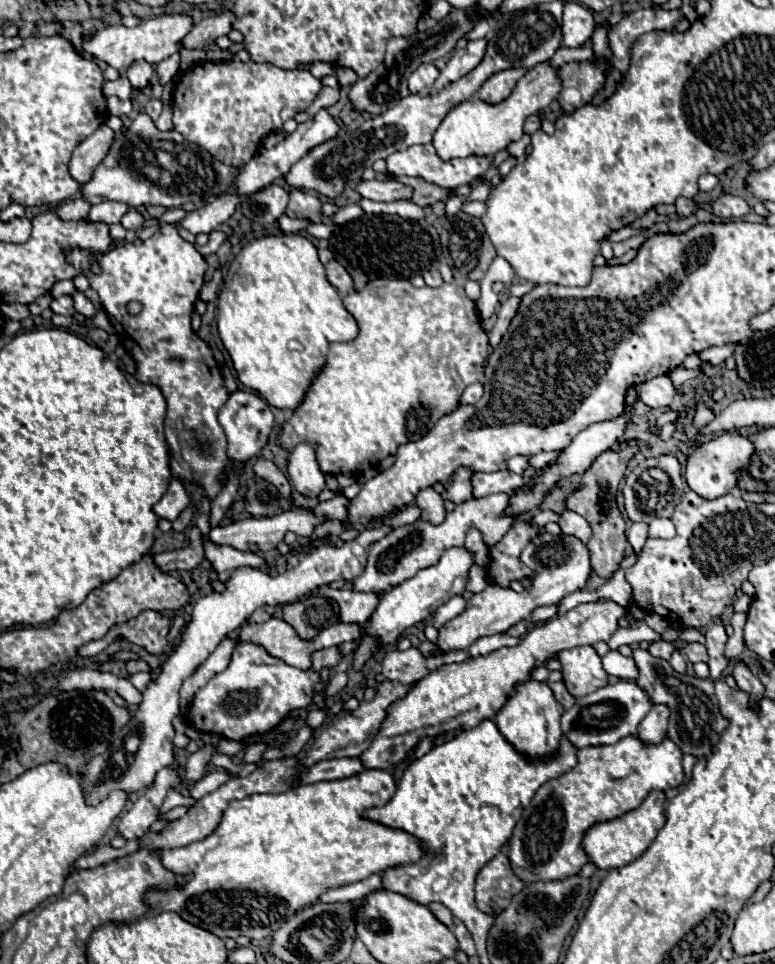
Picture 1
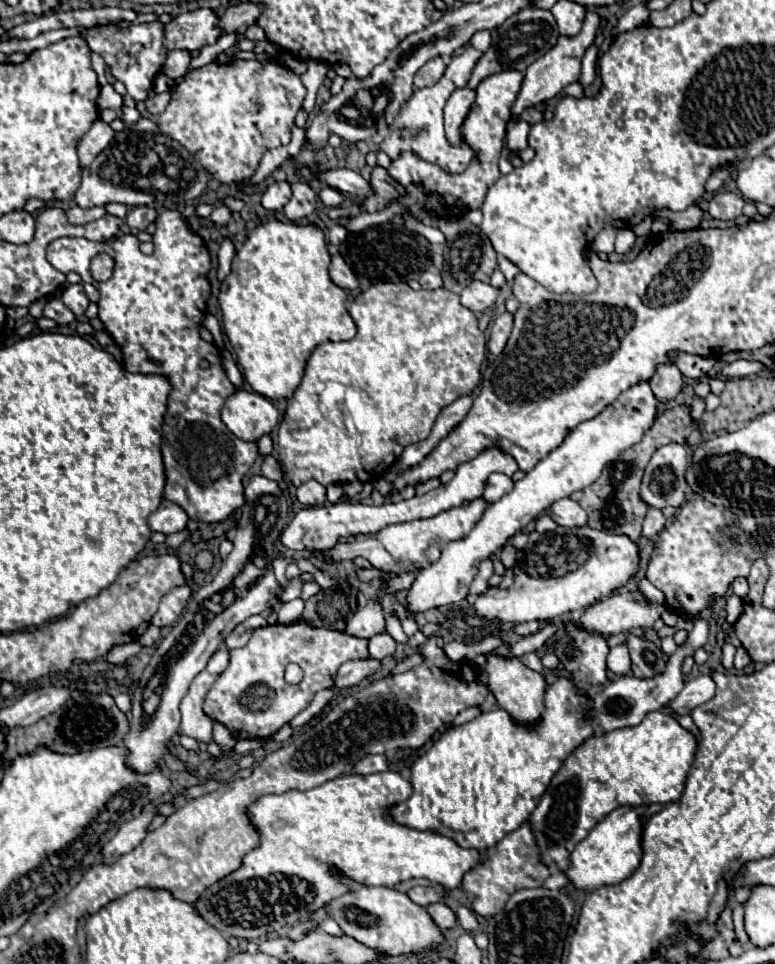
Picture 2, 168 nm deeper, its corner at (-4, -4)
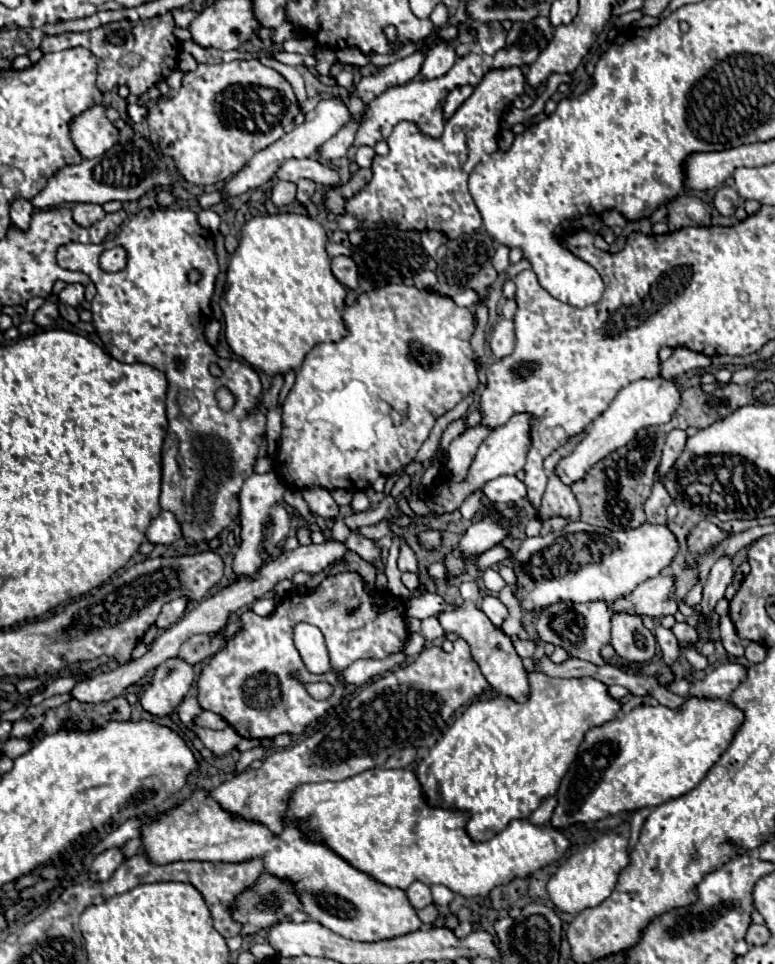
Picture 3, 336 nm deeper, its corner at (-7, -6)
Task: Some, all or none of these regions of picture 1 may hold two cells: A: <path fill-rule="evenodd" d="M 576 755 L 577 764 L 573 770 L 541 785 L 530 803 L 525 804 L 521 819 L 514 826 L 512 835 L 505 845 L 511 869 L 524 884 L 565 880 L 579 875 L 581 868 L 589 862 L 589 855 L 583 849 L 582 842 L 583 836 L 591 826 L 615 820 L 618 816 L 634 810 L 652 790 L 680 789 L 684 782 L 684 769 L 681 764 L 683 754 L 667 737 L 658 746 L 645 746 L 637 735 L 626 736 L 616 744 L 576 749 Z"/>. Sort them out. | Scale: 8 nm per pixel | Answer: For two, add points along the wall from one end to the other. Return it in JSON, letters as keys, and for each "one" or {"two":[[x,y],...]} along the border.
{"A":"one"}

